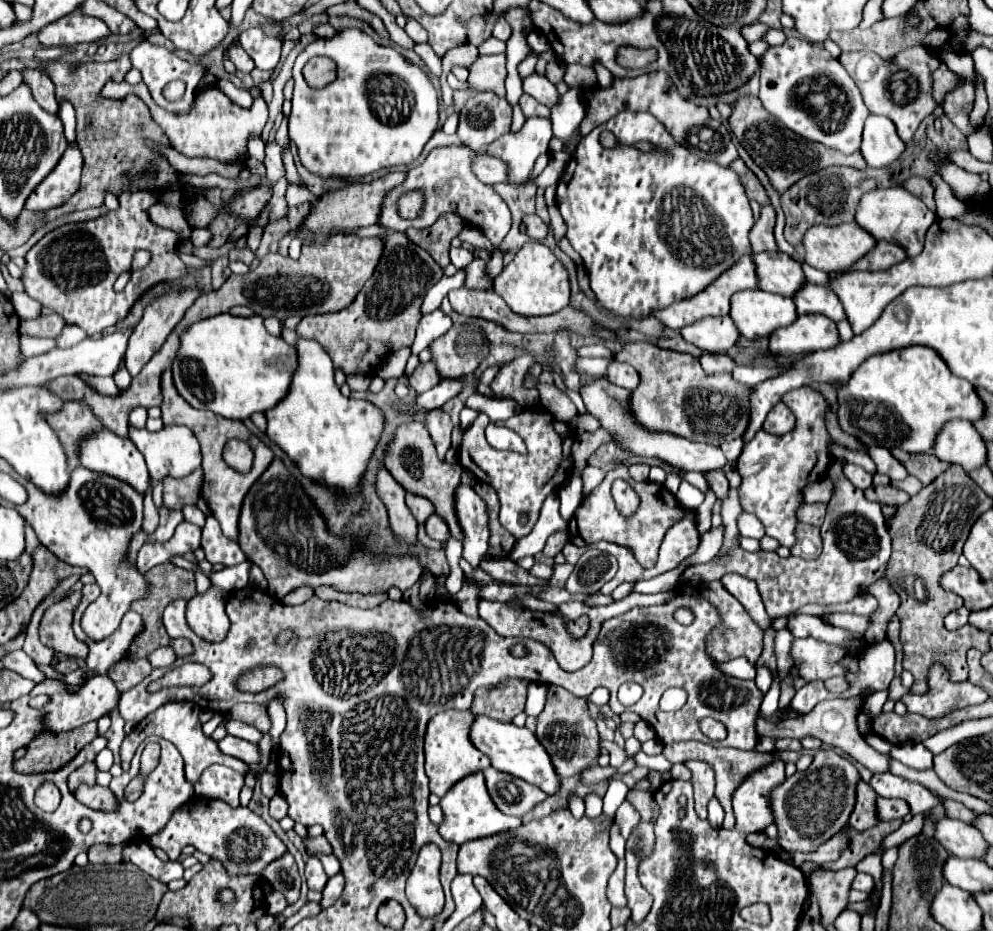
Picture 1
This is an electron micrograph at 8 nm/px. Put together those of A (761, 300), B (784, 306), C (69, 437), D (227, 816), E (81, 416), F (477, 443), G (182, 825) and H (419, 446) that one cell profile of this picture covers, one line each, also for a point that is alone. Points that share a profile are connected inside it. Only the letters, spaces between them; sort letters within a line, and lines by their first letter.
A B
C E
D G
F
H

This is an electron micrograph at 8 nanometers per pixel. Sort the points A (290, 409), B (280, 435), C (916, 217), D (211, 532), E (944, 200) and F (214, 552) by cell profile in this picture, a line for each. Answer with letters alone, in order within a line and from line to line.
A B
C
D F
E

